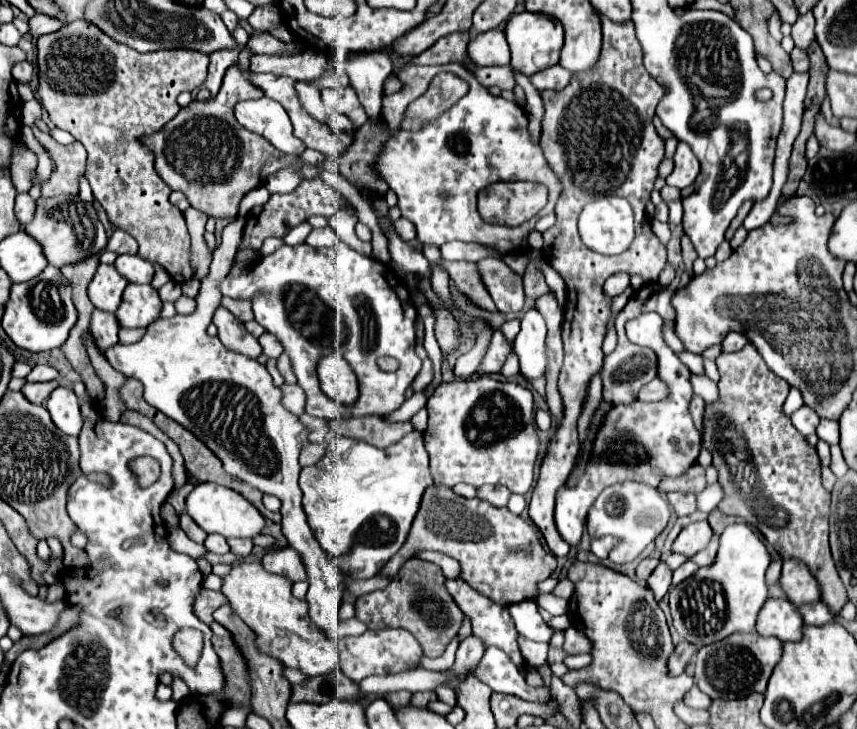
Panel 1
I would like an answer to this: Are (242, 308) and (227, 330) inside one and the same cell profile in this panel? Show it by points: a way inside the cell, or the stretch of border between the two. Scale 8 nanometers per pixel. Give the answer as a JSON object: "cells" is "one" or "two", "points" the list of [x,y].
{"cells":"two","points":[[224,307],[228,309],[228,311],[230,311],[232,315],[235,315],[237,318],[240,318],[240,321],[243,321],[245,324]]}

